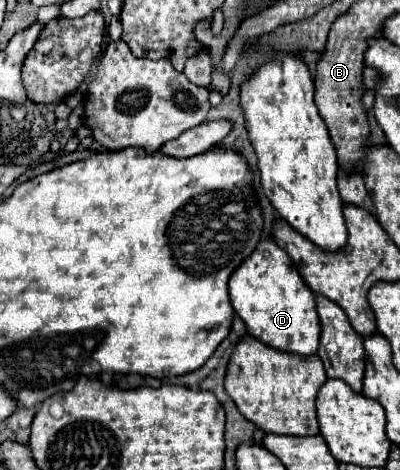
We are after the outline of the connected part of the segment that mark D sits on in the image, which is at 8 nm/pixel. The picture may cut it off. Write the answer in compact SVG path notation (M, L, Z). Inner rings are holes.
M262 239L252 255L240 265L228 281L228 293L236 315L244 321L248 333L270 347L288 353L316 353L320 339L320 321L314 293L300 277L296 265L284 249L272 239Z

